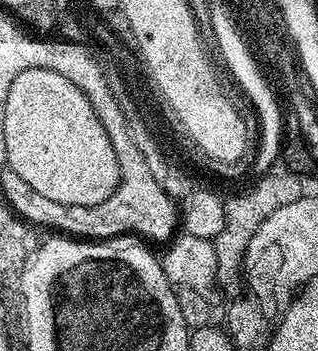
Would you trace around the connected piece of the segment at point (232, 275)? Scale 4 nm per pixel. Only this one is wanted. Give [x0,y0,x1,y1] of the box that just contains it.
[212,172,302,299]

